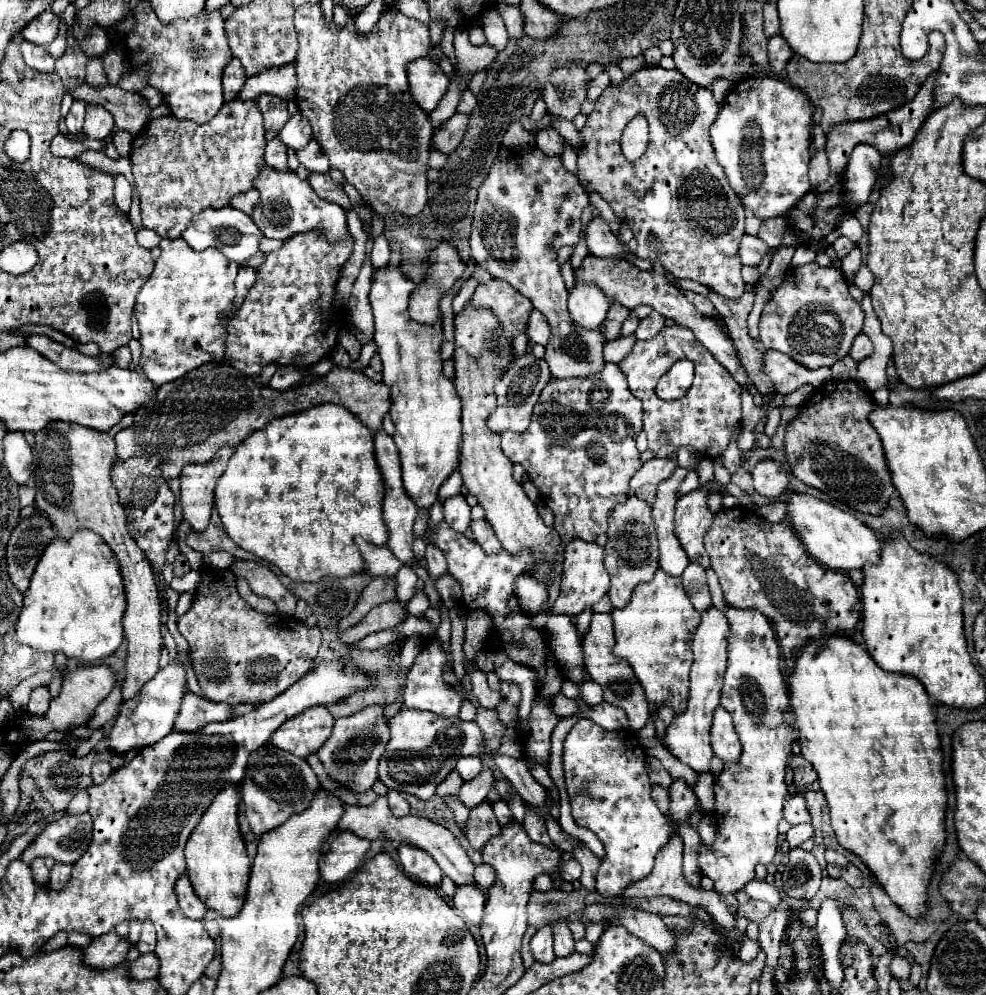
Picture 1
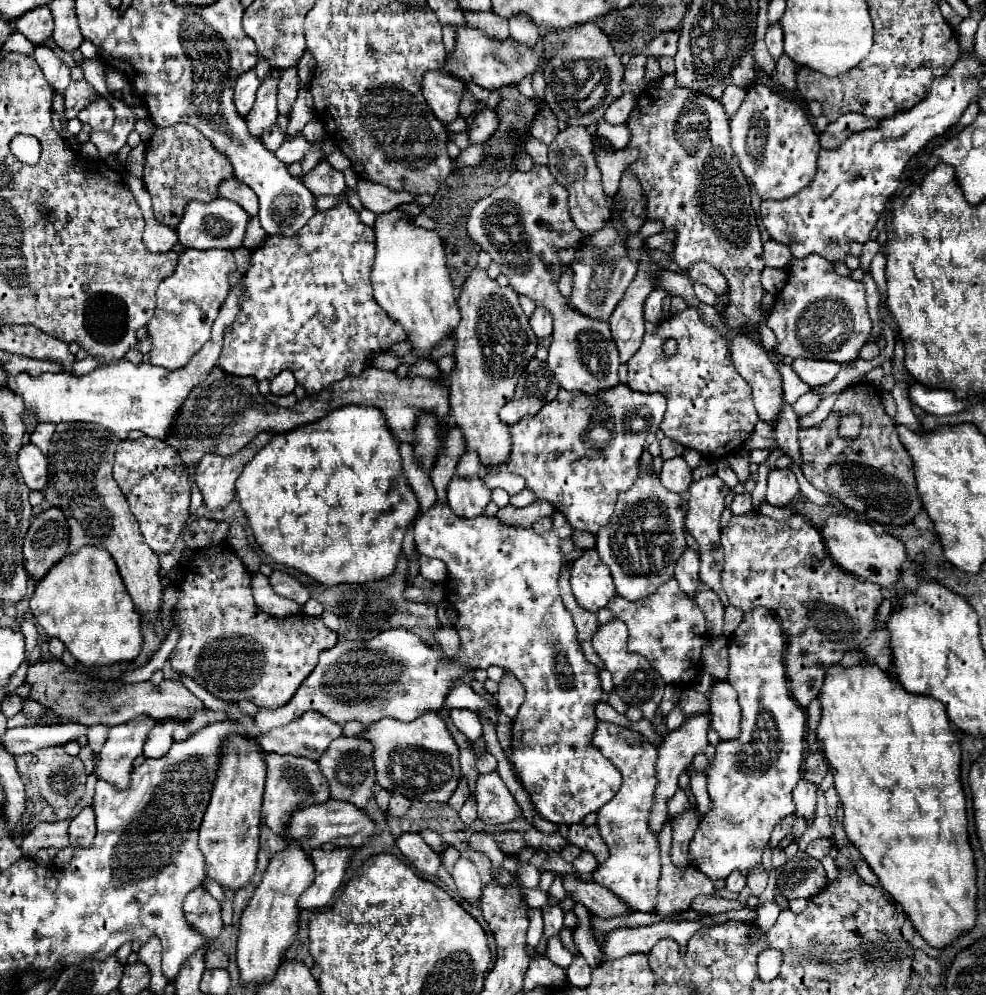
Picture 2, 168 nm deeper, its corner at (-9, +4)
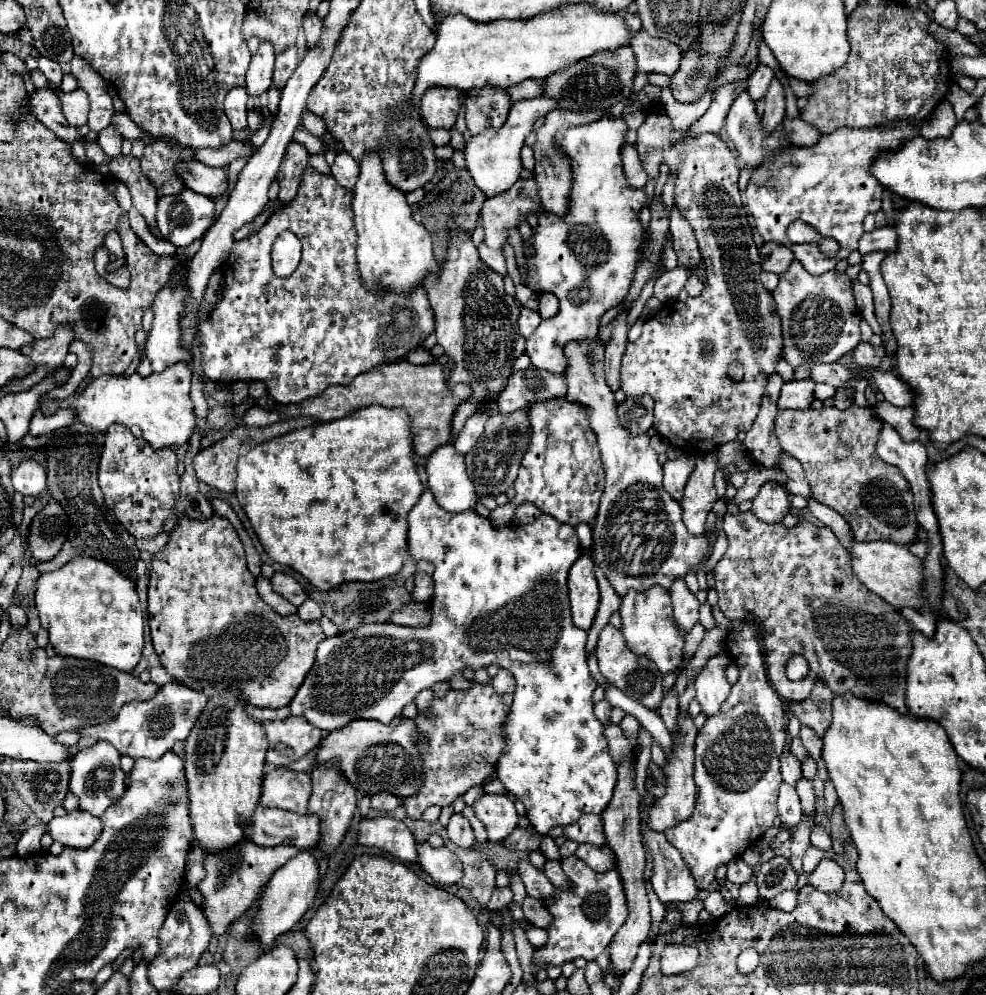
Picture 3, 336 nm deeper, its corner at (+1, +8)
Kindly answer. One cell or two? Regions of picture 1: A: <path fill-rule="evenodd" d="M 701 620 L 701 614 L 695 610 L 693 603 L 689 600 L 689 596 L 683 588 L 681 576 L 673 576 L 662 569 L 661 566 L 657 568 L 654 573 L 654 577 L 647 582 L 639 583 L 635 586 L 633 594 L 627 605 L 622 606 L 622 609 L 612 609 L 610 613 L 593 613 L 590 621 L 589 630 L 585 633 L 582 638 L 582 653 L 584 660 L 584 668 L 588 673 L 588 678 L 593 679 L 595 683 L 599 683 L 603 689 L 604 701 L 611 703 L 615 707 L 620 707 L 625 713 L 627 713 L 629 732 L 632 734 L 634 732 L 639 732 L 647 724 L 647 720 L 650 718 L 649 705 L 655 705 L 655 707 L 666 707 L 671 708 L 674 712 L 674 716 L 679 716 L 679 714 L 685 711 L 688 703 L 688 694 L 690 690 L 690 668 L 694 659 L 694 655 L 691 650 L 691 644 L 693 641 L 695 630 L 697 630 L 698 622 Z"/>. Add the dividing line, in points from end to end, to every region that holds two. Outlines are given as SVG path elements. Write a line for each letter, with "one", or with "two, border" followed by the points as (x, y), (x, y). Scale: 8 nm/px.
A: two, border (610, 613), (614, 628), (612, 652), (629, 665), (648, 705)

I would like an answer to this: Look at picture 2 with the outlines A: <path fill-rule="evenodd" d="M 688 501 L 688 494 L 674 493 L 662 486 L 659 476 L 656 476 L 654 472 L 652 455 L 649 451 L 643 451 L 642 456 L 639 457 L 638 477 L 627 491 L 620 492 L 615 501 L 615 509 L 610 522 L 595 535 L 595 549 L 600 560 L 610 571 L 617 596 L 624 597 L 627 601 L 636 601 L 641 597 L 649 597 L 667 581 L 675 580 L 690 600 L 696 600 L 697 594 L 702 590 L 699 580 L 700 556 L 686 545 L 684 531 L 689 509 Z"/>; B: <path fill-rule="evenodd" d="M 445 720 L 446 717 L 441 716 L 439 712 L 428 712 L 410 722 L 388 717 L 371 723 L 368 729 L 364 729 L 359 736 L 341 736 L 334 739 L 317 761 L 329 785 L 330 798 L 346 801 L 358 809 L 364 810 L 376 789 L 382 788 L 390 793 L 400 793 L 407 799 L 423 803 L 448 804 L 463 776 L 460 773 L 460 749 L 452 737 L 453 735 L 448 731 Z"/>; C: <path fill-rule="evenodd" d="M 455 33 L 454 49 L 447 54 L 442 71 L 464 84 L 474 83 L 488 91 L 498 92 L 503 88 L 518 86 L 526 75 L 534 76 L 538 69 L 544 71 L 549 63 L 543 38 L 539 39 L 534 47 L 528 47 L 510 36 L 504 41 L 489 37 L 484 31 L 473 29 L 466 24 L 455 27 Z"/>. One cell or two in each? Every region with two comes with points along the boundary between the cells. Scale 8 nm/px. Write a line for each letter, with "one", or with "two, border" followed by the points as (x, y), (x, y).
A: two, border (687, 547), (674, 565), (673, 579)
B: two, border (359, 736), (365, 739), (372, 749), (374, 785), (376, 788)
C: one

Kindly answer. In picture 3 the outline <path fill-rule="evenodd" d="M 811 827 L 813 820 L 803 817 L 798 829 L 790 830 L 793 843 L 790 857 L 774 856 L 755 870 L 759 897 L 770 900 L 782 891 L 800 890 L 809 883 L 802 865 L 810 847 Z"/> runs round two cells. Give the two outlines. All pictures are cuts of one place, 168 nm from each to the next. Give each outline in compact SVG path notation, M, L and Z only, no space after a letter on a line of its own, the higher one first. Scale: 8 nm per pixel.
M803 817L800 826L796 830L790 830L792 846L791 855L789 857L792 868L798 873L797 890L800 890L809 883L808 876L803 873L802 865L804 855L810 847L810 830L813 827L813 820Z
M774 856L755 870L759 897L772 899L782 891L797 890L798 873L792 868L790 860L783 856Z

